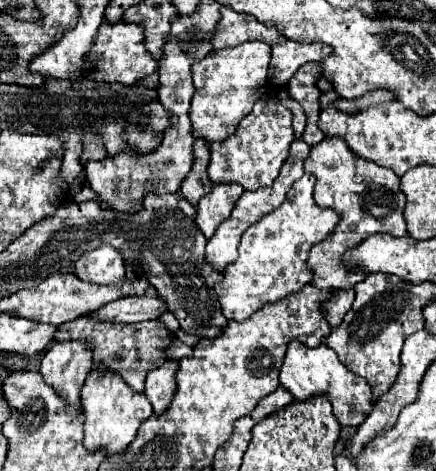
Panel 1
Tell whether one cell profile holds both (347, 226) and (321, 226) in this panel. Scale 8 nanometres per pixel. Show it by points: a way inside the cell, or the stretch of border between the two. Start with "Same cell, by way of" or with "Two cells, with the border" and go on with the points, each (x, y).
Two cells, with the border (314, 188), (314, 201), (320, 207), (336, 212), (339, 215), (339, 221), (331, 235), (312, 245), (306, 259), (307, 263)

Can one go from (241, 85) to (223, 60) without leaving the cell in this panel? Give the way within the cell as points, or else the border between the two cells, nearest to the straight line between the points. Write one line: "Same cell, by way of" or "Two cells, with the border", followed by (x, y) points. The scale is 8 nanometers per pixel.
Same cell, by way of (237, 68)

